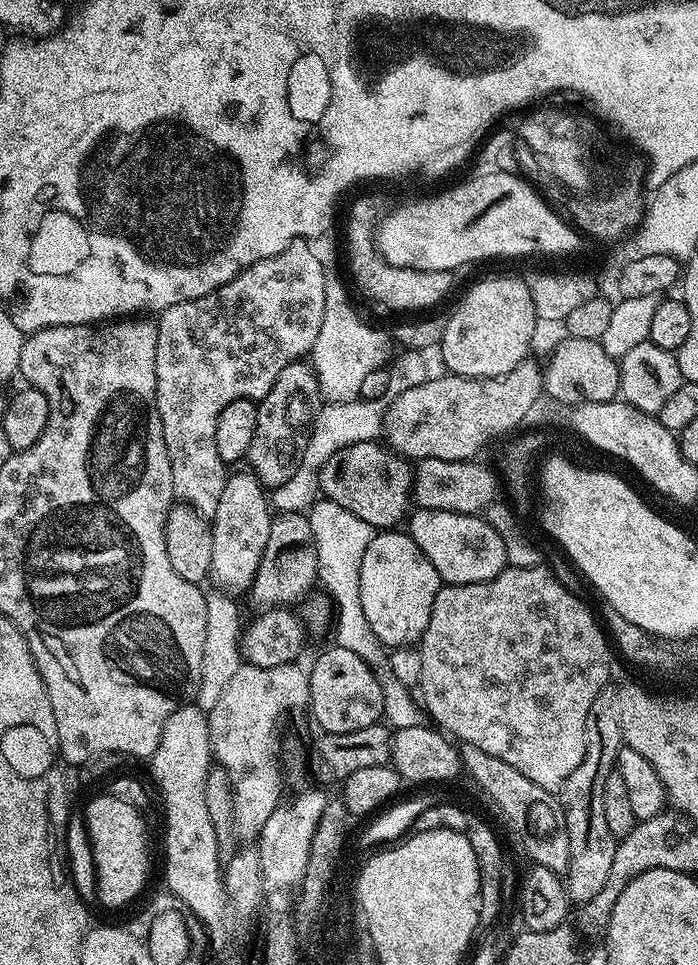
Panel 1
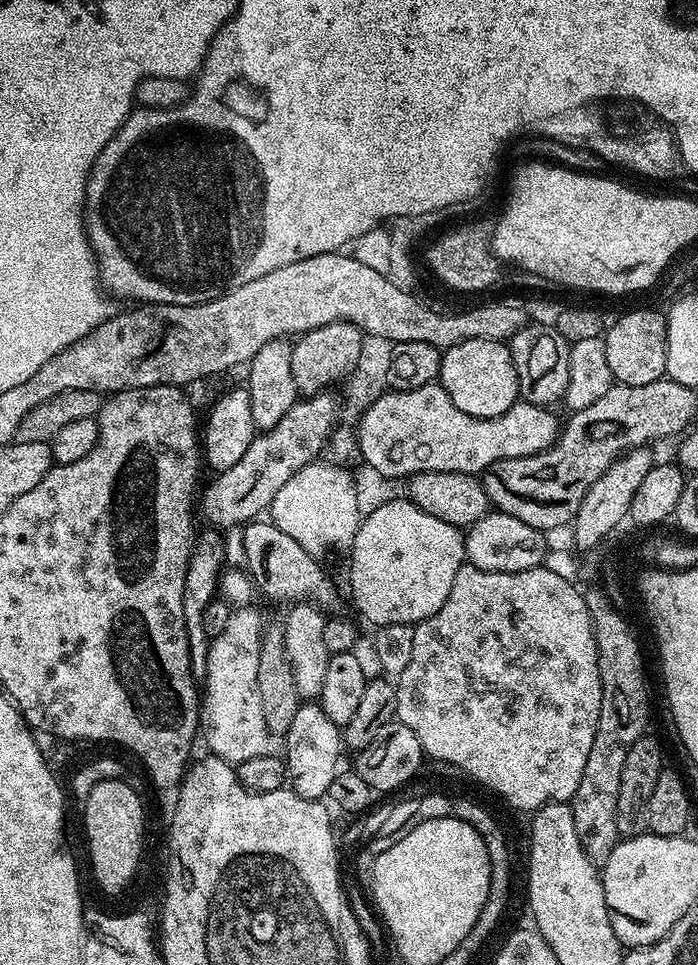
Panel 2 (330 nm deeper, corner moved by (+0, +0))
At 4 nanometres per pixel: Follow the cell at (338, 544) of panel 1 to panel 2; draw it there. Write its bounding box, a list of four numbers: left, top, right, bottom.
[270,462,362,558]

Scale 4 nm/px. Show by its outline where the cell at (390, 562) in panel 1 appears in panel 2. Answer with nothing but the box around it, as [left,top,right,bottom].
[348,498,466,624]

